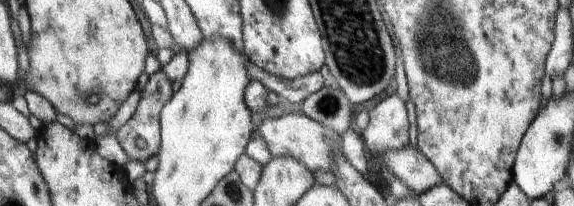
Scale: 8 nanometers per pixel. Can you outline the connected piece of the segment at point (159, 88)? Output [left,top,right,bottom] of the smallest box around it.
[115,70,173,163]

